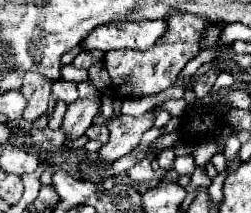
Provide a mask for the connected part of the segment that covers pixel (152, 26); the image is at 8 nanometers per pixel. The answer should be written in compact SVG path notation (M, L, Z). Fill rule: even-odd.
M164 19L148 21L126 21L126 23L110 23L104 27L96 27L90 35L86 35L78 45L82 51L114 51L114 49L140 49L146 51L160 39L164 33Z

